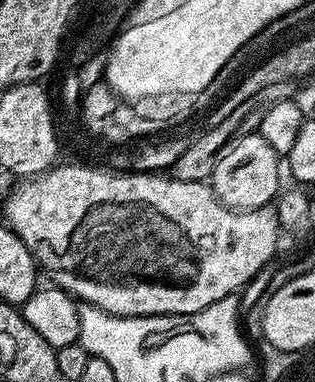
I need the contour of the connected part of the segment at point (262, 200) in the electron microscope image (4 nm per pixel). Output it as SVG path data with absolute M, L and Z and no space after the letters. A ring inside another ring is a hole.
M260 134L239 136L218 157L218 165L212 175L212 187L216 198L225 208L239 212L251 212L275 203L279 195L278 163L280 157Z

